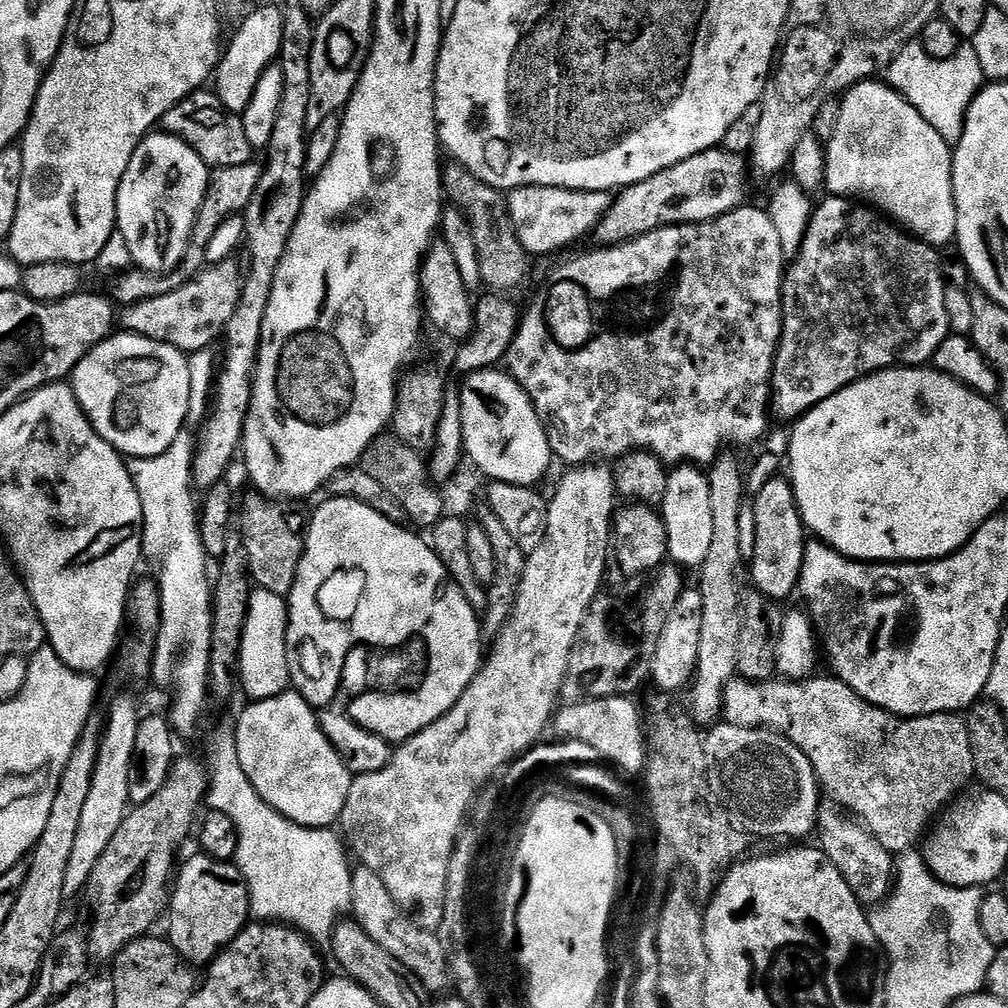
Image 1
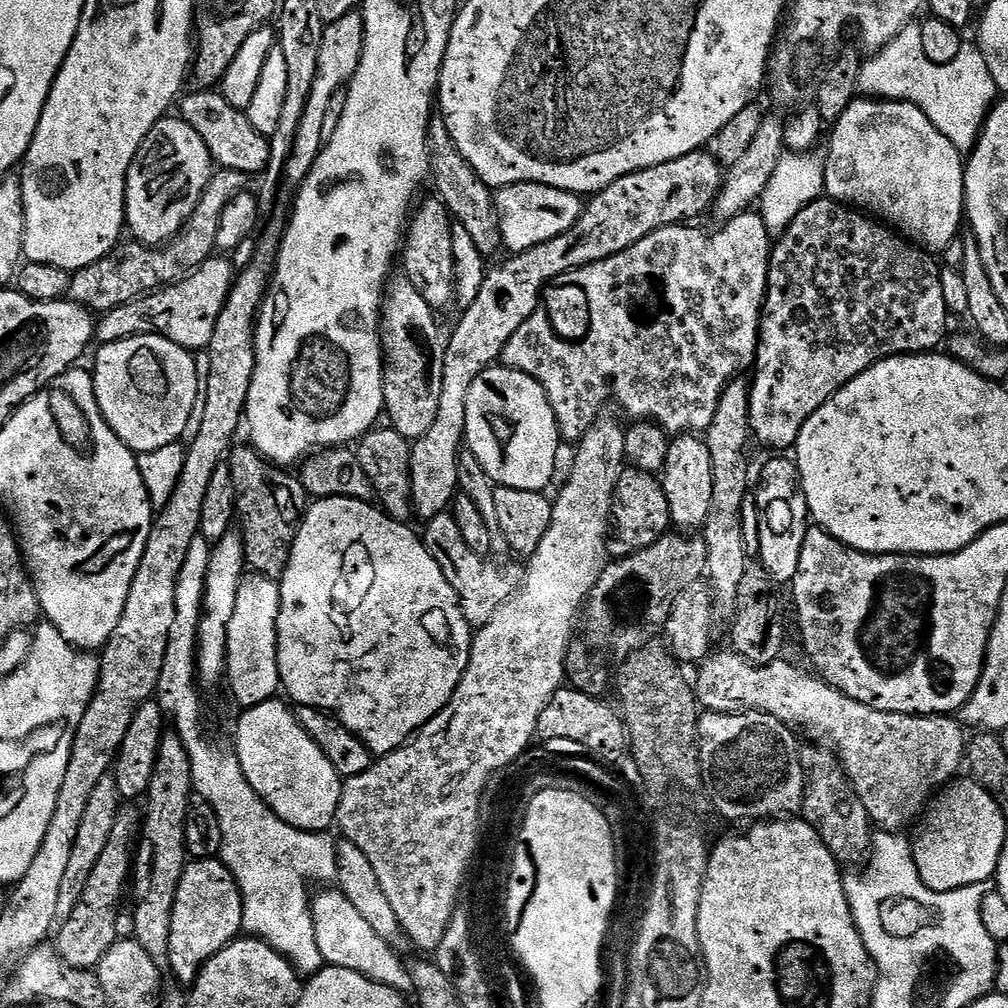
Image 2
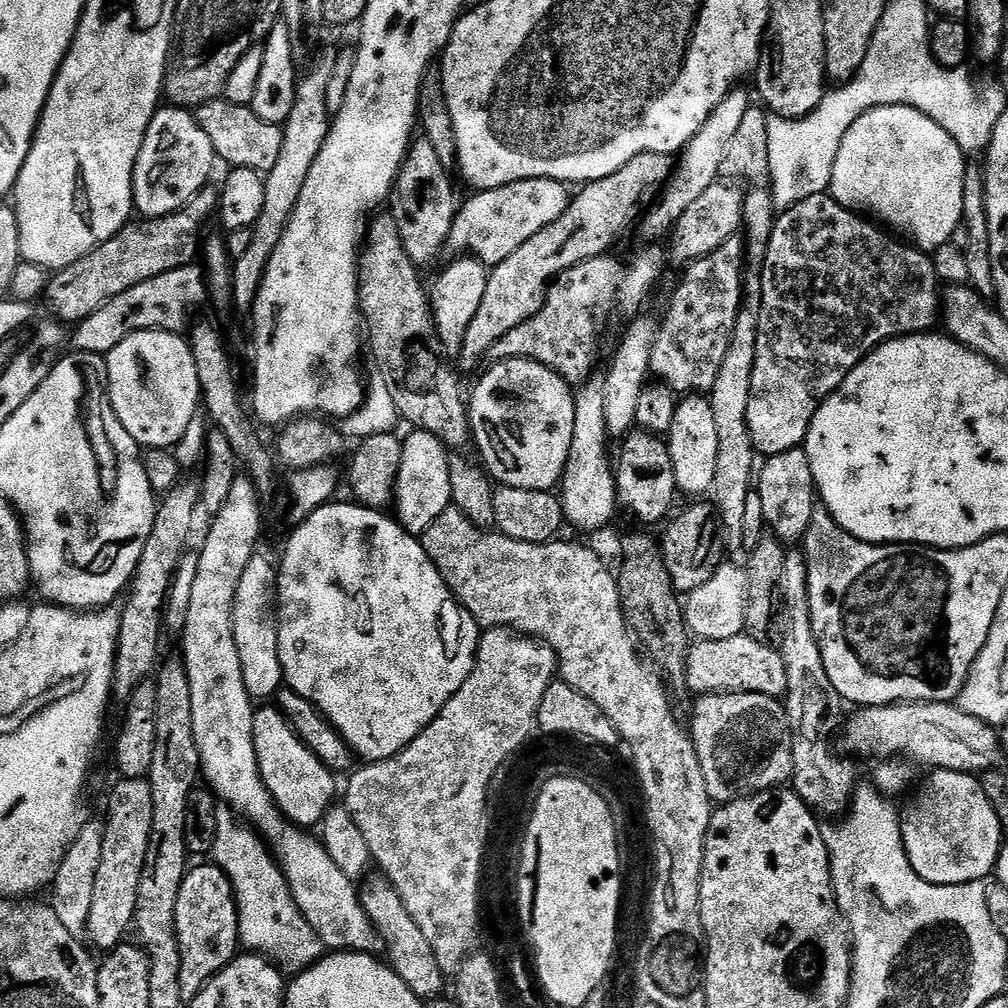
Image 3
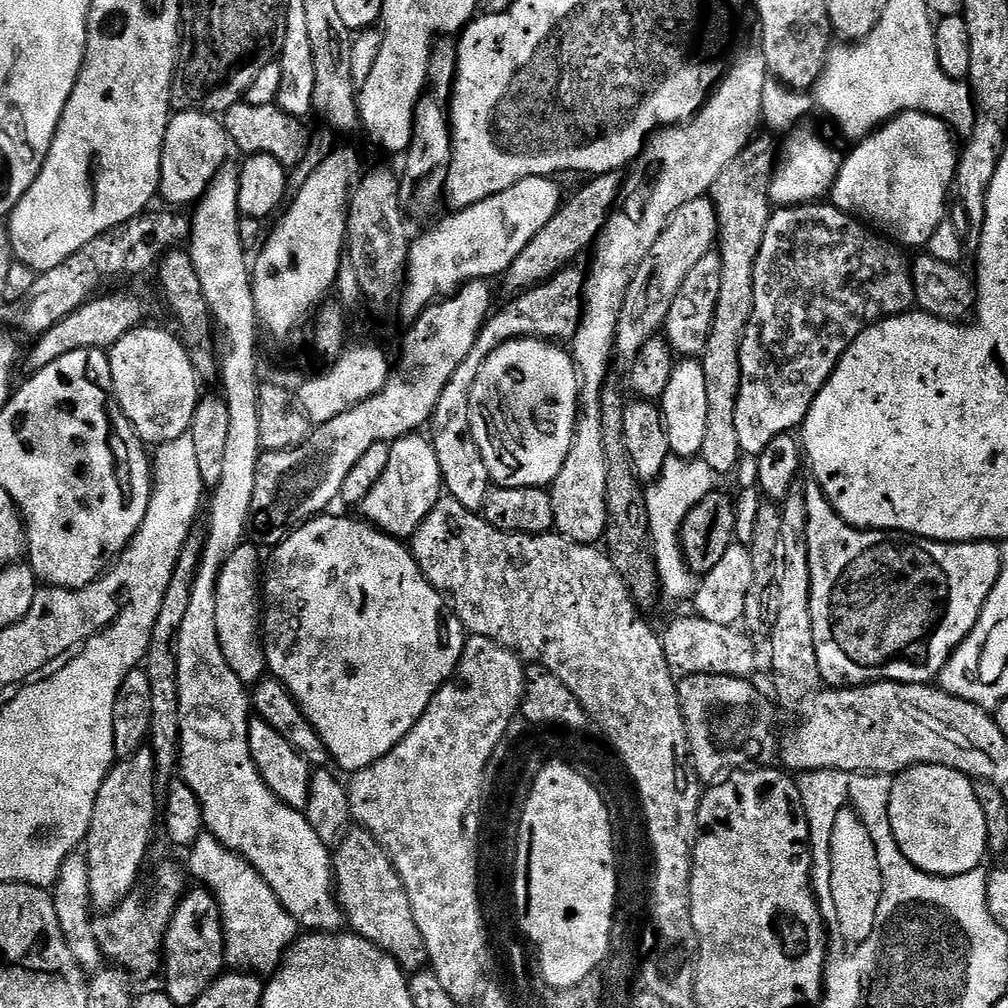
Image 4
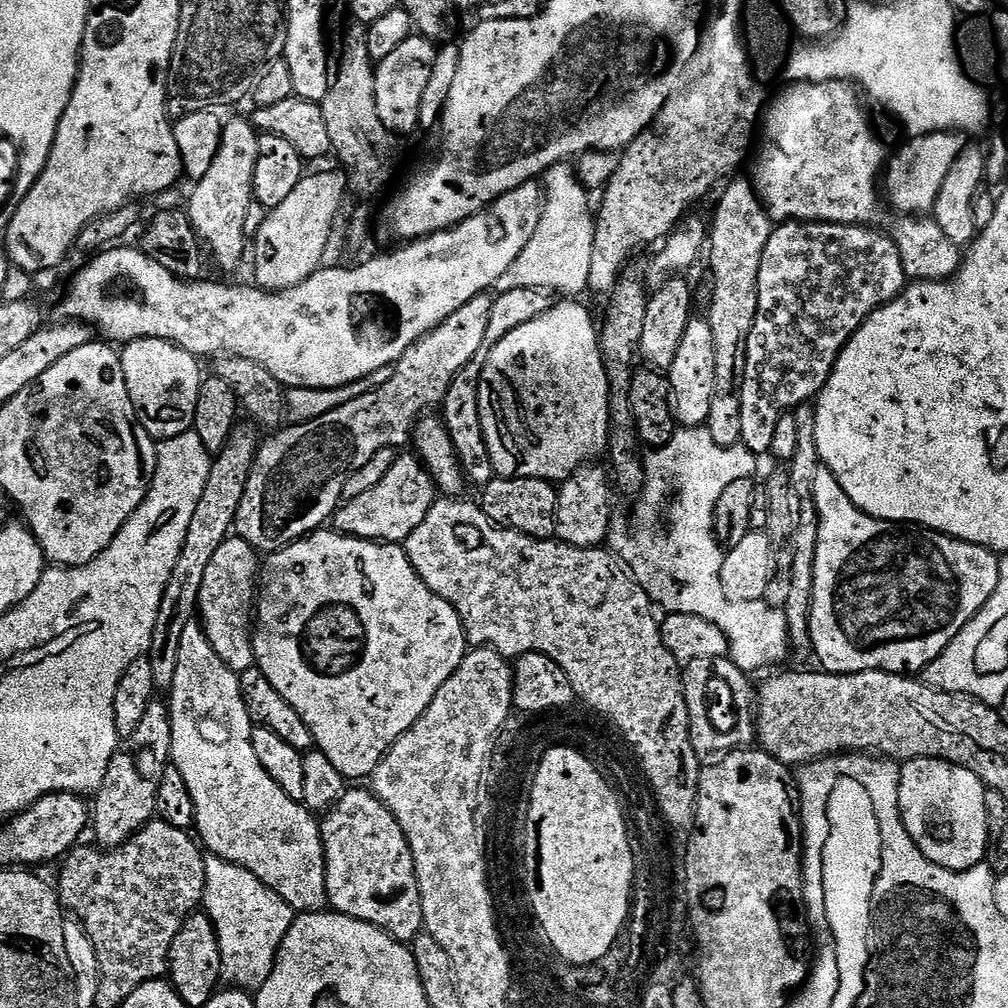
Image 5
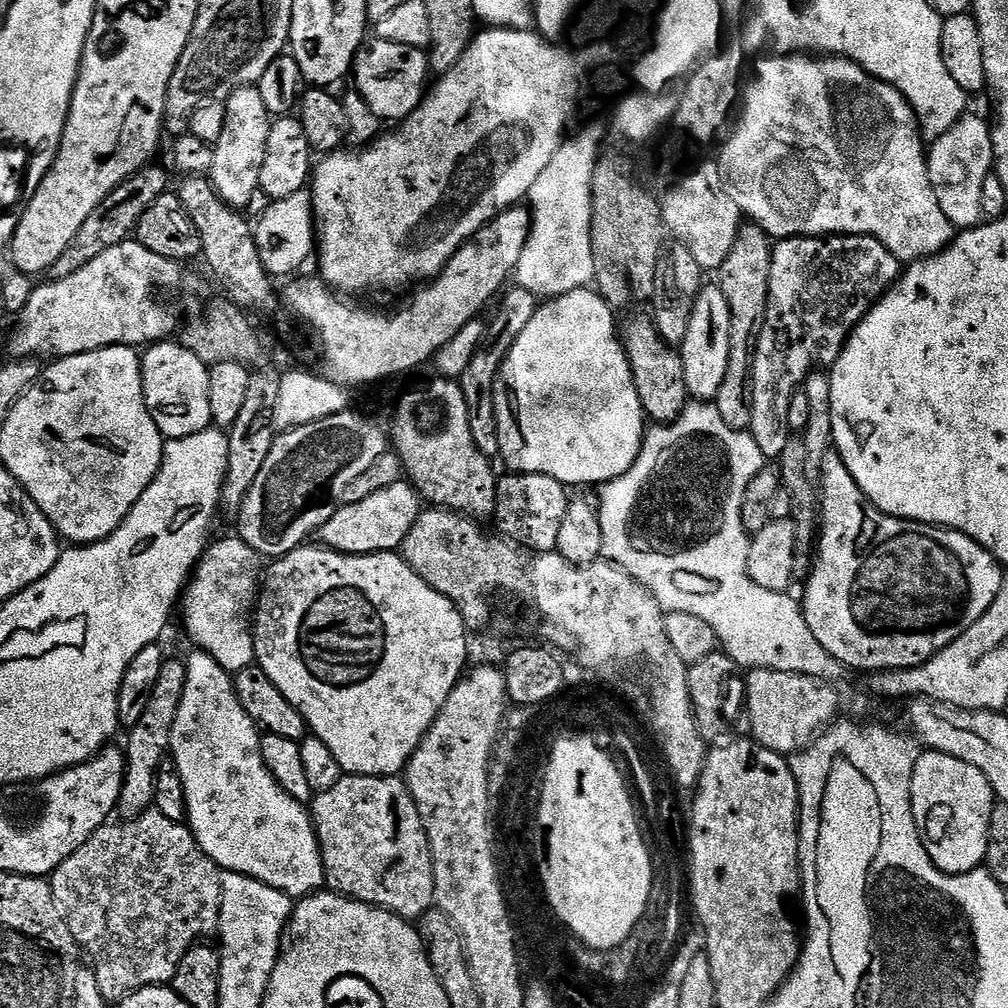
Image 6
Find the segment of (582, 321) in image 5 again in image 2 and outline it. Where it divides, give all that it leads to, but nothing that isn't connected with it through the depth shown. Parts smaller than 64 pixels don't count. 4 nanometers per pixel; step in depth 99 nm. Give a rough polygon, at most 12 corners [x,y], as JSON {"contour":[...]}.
{"contour":[[474,378],[464,440],[494,485],[544,492],[562,445],[534,378]]}

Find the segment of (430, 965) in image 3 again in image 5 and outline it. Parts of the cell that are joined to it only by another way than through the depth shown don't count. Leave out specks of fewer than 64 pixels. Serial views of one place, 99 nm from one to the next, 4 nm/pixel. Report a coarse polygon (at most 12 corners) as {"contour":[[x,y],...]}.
{"contour":[[352,786],[319,821],[328,903],[411,942],[410,842]]}

